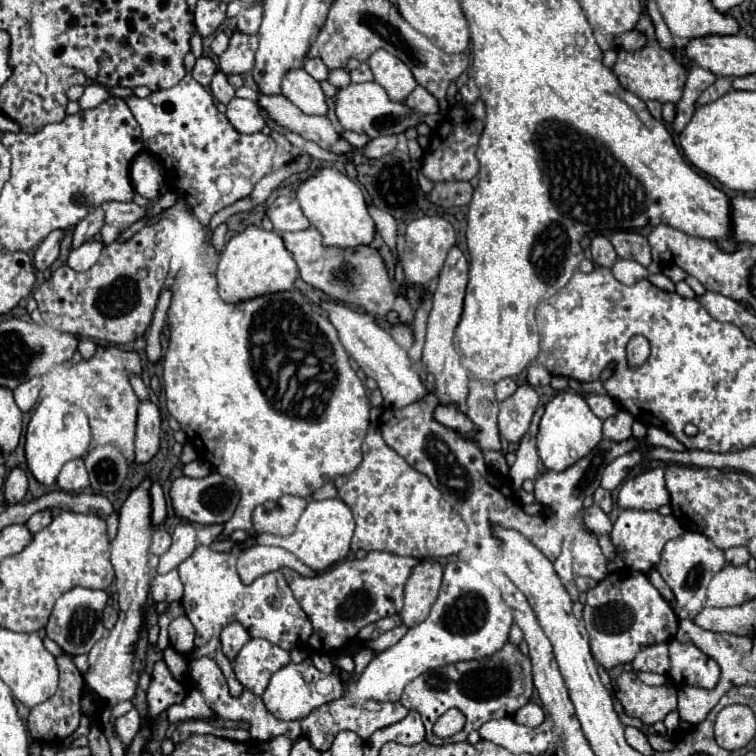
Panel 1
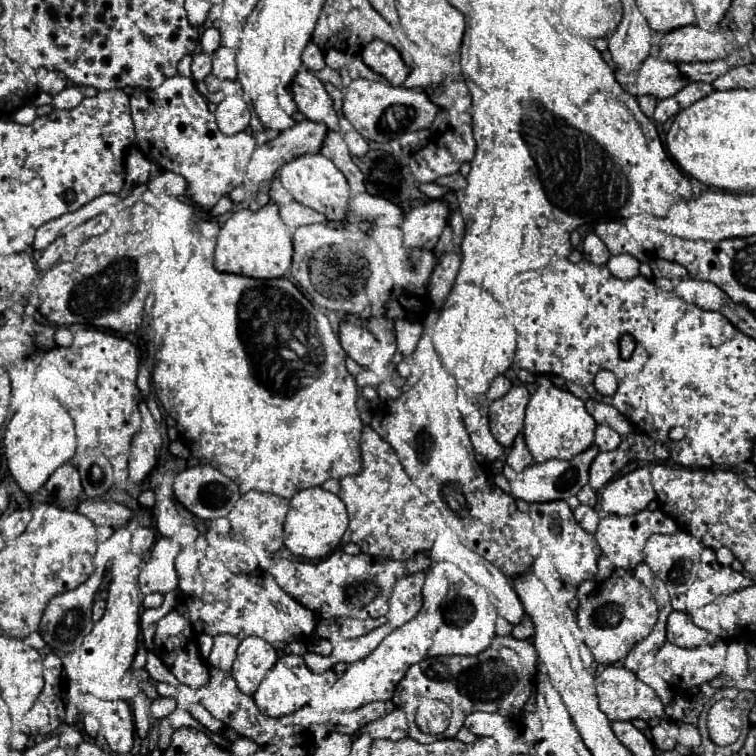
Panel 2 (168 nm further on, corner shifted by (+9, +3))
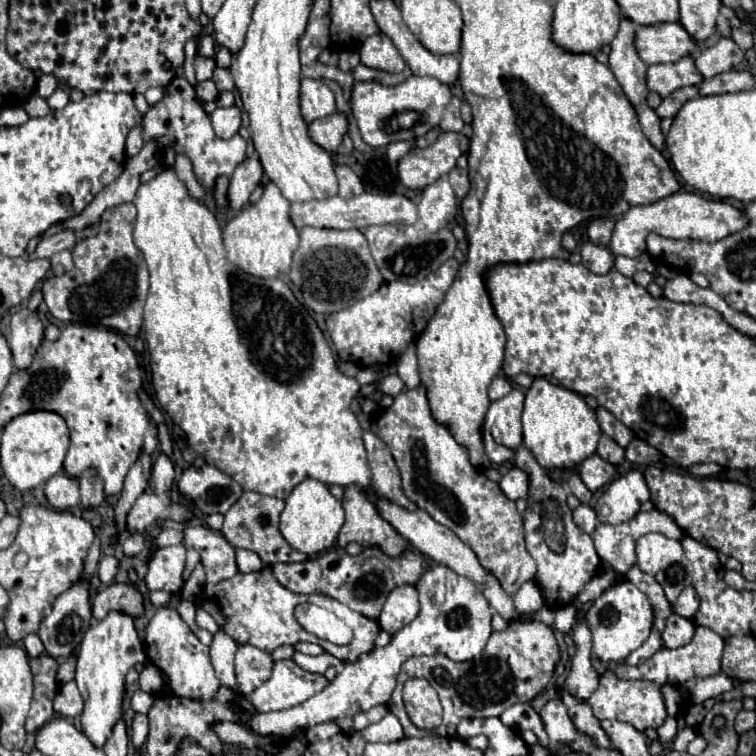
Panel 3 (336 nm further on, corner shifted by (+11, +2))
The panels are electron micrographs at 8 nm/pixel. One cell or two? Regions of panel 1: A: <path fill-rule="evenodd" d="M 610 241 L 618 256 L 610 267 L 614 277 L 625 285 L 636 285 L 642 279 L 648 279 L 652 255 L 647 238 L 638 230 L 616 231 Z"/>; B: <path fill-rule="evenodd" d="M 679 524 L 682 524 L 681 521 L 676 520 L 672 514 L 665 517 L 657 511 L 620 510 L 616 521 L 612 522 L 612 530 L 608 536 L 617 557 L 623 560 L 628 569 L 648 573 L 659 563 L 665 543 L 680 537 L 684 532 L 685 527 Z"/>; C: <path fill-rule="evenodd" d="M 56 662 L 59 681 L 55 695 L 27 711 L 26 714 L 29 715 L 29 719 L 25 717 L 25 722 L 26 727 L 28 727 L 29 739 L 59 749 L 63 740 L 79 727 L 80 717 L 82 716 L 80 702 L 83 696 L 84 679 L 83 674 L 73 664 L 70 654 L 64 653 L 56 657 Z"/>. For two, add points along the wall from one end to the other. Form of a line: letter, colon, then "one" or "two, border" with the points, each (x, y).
A: two, border (618, 258), (636, 260), (647, 268)
B: one
C: one

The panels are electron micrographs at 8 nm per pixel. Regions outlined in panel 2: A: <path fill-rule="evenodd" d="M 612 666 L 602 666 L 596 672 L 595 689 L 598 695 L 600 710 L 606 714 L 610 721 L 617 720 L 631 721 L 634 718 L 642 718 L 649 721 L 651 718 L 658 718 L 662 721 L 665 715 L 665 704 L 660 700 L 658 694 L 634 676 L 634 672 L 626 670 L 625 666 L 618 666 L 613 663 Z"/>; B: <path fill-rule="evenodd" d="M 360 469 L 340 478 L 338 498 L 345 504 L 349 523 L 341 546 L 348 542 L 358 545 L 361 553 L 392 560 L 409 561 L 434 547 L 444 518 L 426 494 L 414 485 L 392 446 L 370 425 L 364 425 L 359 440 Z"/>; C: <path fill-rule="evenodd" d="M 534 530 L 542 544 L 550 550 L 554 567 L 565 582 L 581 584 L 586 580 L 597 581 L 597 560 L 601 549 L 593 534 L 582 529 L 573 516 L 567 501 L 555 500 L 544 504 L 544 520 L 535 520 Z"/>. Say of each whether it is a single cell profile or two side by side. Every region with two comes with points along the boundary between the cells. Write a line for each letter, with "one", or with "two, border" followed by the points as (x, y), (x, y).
A: one
B: one
C: one

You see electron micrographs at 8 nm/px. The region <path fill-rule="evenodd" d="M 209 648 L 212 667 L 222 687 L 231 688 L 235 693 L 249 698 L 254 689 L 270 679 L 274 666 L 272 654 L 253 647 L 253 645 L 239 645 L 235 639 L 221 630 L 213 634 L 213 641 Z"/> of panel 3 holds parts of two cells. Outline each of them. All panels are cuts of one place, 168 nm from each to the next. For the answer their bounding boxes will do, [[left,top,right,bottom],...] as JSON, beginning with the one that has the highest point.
[[210,631,239,693],[235,645,273,698]]

